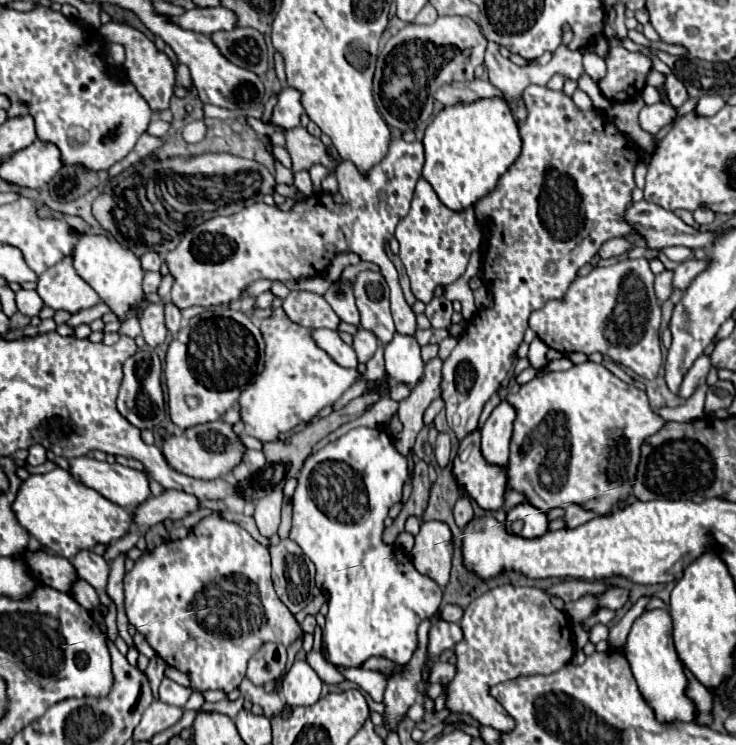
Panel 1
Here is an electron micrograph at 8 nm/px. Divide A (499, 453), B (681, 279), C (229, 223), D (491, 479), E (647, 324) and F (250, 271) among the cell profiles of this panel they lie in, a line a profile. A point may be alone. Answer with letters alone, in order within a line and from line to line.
A
B
C F
D
E

